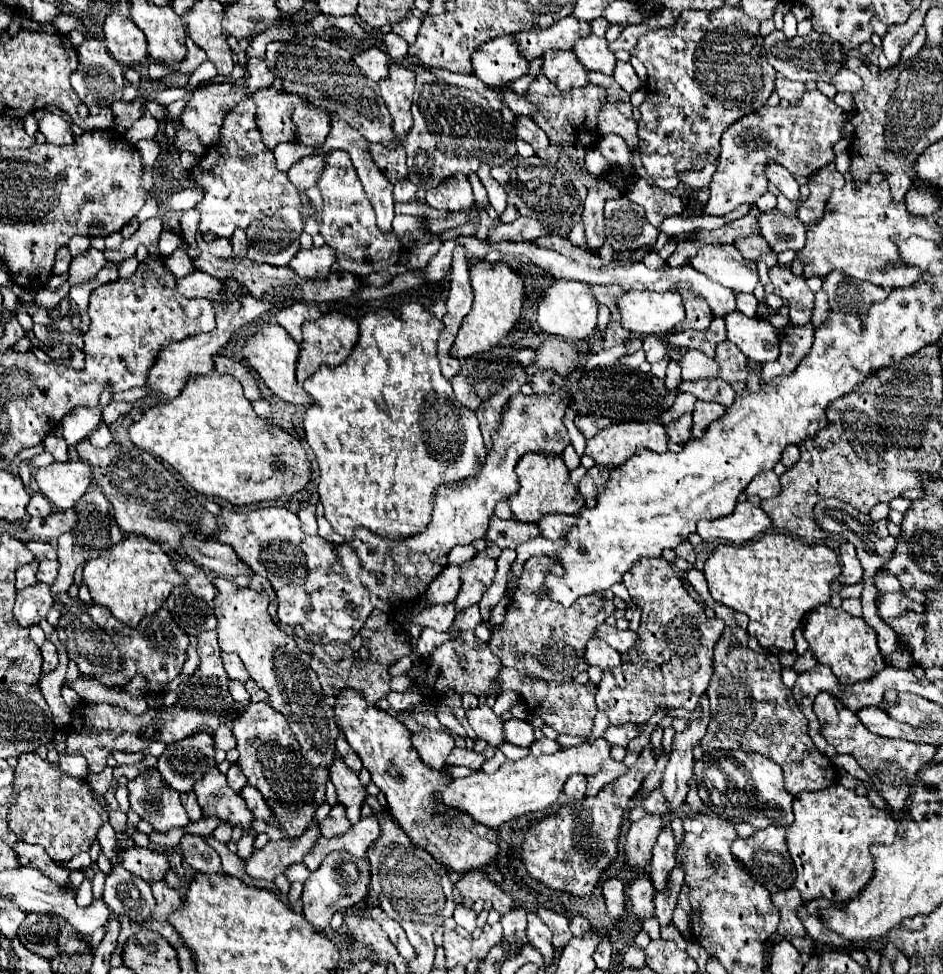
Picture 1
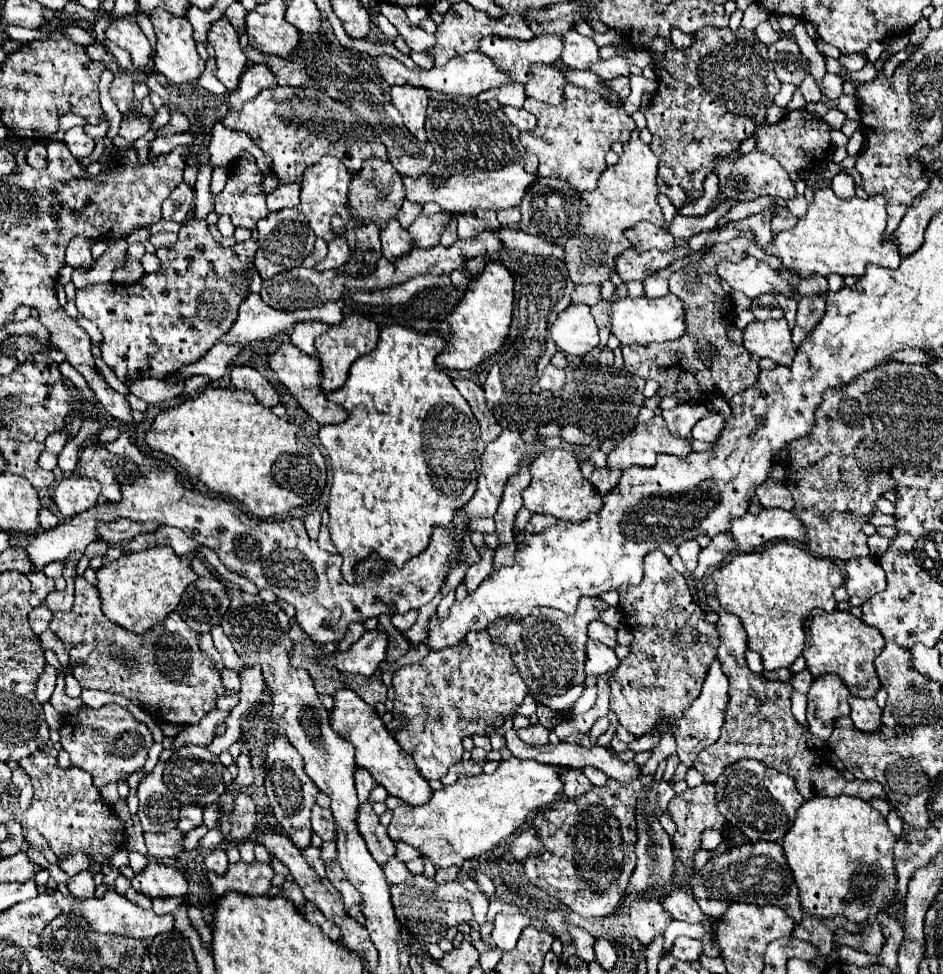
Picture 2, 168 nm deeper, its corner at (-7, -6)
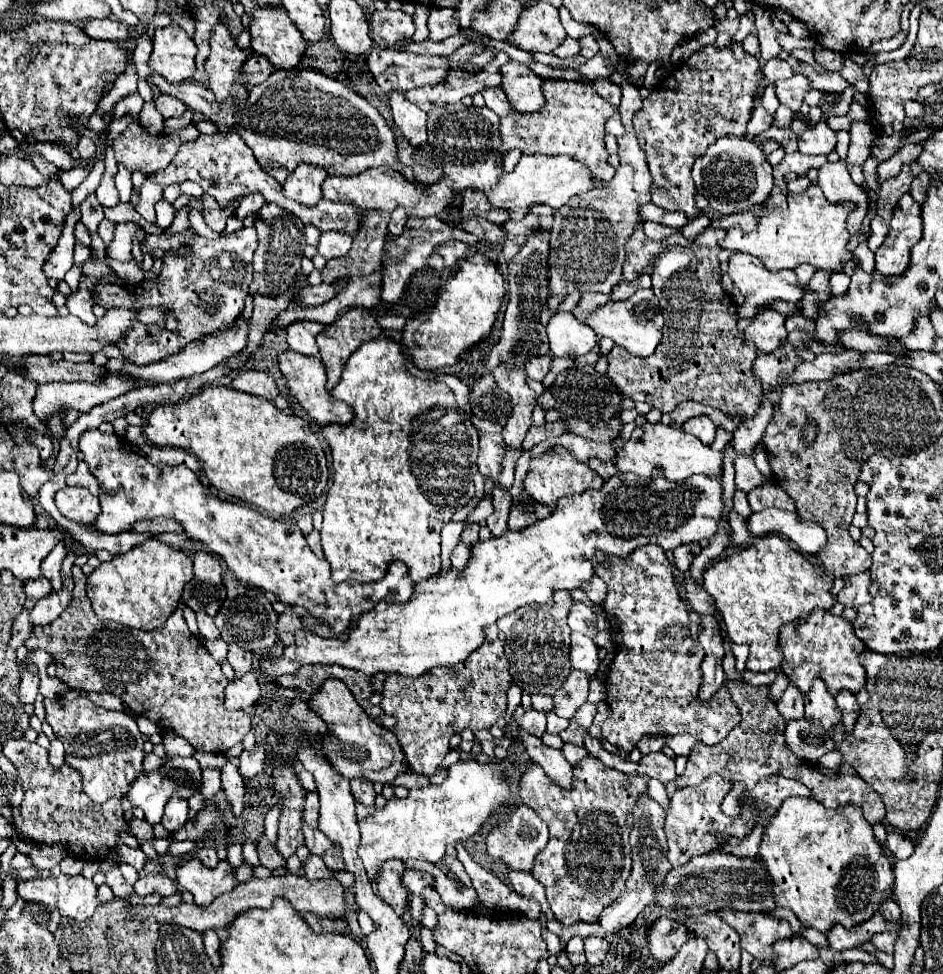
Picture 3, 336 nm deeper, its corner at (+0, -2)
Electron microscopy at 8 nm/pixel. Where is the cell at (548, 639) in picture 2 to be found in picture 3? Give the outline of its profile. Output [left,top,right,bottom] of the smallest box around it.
[499,591,571,695]

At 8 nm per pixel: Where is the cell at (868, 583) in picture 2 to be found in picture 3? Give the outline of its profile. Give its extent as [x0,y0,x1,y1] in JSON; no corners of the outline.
[837,573,871,607]

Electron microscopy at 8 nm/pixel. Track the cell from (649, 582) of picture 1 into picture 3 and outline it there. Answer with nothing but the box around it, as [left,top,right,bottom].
[595,545,741,751]

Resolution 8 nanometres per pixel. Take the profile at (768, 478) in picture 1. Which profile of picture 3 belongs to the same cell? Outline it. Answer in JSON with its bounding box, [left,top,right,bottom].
[749,483,795,513]

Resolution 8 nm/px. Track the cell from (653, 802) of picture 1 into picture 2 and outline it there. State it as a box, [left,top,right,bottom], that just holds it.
[668,783,726,867]

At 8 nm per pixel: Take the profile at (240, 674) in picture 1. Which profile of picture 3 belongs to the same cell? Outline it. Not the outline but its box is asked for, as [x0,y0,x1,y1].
[195,609,219,639]

